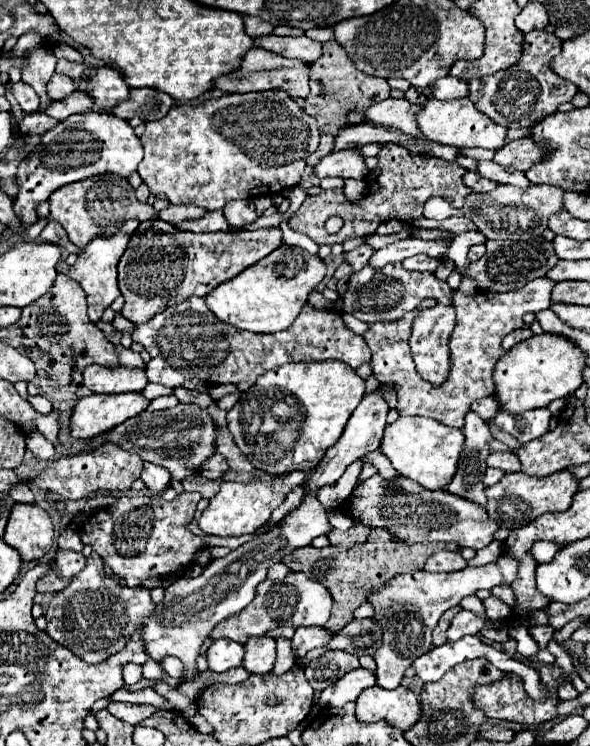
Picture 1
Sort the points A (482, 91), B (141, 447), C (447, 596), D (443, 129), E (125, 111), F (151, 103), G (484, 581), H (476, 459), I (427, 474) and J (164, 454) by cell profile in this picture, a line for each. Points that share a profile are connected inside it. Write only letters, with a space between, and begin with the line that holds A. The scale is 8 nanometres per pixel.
A
B J
C G
D
E F
H
I

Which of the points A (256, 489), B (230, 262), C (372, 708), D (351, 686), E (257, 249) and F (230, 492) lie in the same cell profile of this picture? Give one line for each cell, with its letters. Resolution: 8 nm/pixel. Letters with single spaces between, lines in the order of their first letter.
A F
B E
C
D

